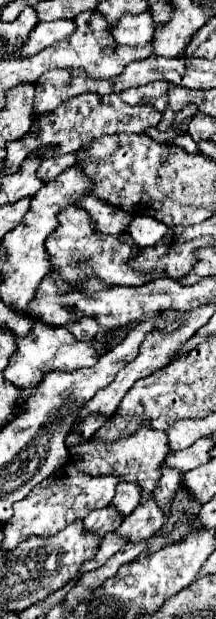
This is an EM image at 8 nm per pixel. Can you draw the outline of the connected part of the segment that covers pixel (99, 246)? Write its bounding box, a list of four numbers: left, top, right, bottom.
[46,206,148,286]

